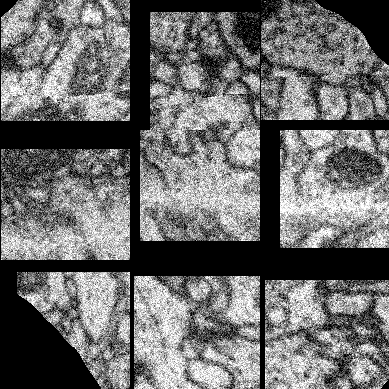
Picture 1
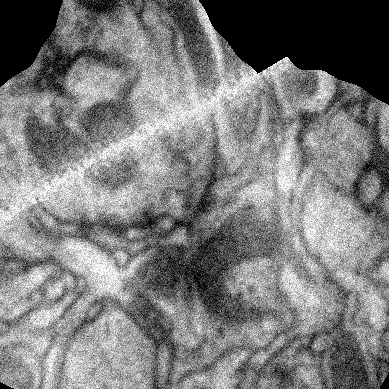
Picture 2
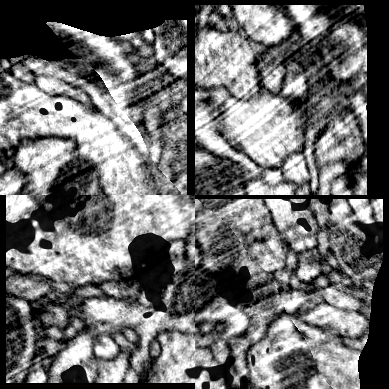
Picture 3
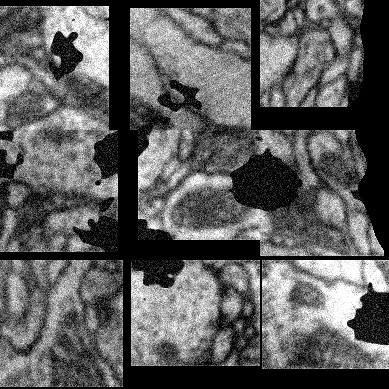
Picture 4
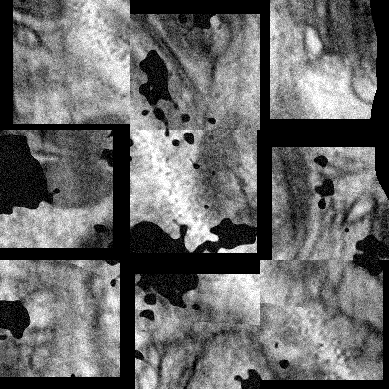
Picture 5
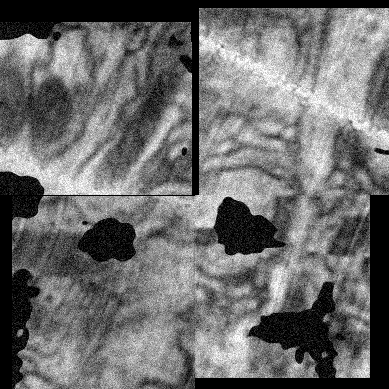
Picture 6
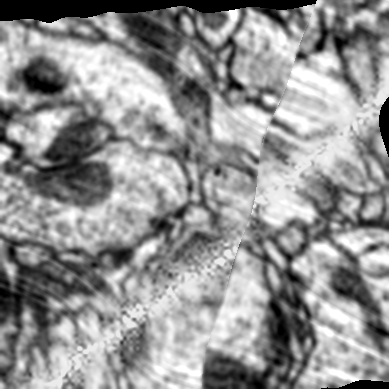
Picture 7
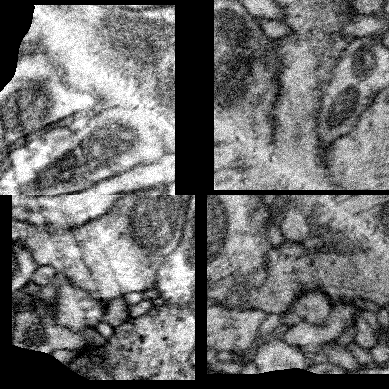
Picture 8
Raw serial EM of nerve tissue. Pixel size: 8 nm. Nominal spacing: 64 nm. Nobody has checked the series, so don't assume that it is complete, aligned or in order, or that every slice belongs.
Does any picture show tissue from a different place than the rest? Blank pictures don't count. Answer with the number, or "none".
1

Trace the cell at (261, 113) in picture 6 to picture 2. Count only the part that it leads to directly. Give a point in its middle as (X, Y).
(22, 294)

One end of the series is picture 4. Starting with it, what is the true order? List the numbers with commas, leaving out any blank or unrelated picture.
4, 7, 3, 2, 6, 5, 8

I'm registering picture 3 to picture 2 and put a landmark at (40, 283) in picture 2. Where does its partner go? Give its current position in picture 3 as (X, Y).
(90, 350)

